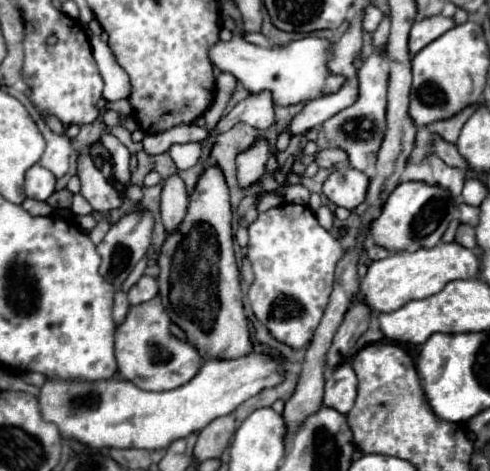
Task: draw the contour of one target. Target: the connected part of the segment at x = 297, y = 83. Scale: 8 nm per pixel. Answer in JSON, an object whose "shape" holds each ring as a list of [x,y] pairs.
{"shape":[[[227,17],[223,26],[233,33],[231,41],[217,41],[209,49],[211,65],[217,67],[223,73],[231,73],[237,81],[245,85],[249,93],[259,91],[271,91],[273,101],[277,105],[295,105],[295,103],[307,103],[319,95],[335,93],[343,85],[343,77],[337,77],[329,73],[327,59],[331,57],[331,43],[327,39],[319,37],[303,37],[299,41],[293,41],[285,47],[259,47],[253,43],[247,43],[237,31],[235,22]]]}

